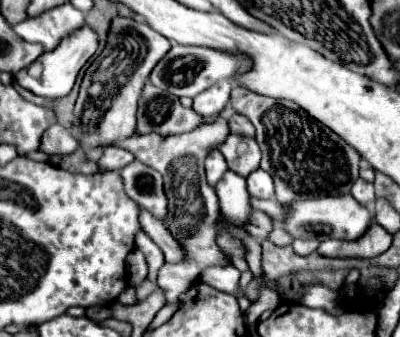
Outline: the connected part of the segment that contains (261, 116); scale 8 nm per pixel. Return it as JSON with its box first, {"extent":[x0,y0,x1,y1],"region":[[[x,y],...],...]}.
{"extent":[227,86,360,204],"region":[[[240,86],[232,88],[228,104],[232,104],[232,112],[228,112],[227,116],[244,114],[254,124],[256,140],[262,148],[260,168],[274,178],[276,200],[280,204],[330,194],[342,196],[348,194],[352,184],[358,180],[360,154],[298,104],[252,94],[250,90]]]}

